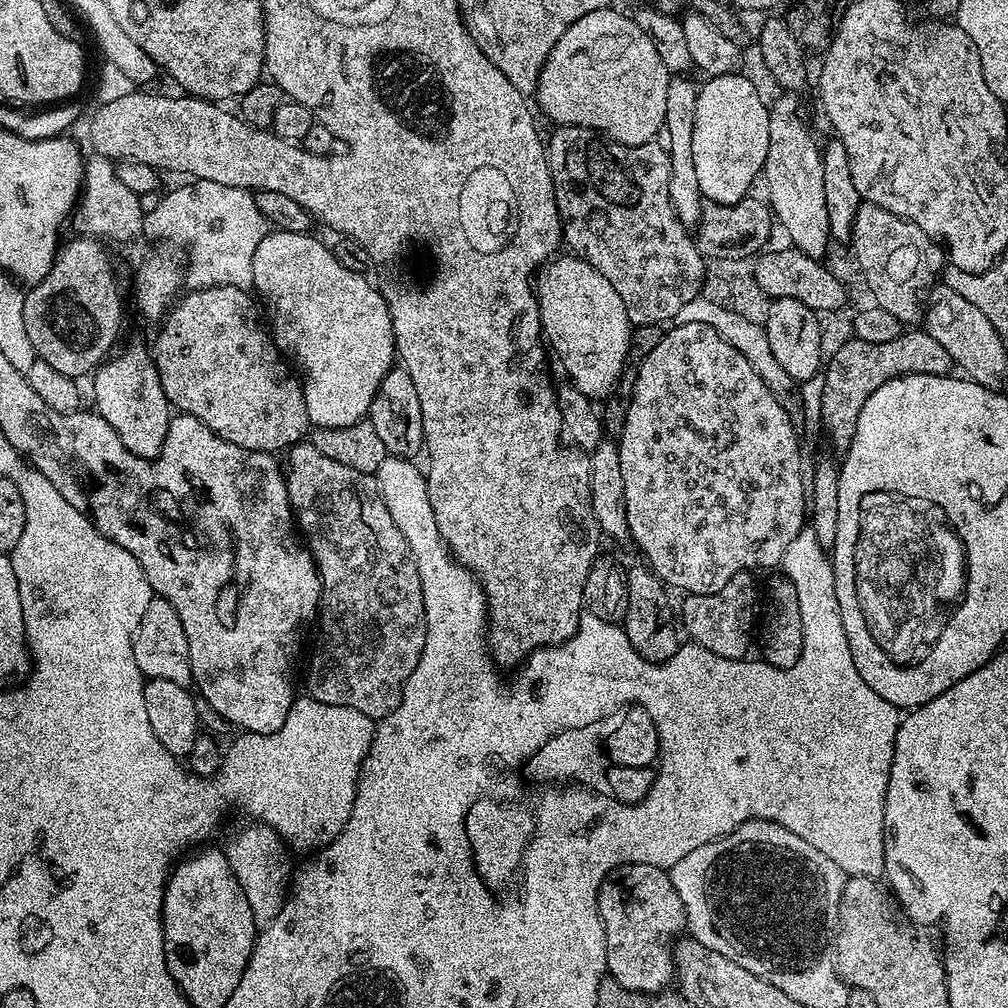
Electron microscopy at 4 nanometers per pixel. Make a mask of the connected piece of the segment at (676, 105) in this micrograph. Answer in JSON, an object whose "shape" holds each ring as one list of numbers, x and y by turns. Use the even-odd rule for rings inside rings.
{"shape":[[676,74,671,77,666,86,666,118,662,129,663,135,668,135,666,147,670,158,670,202,674,214,685,226,695,226,700,223,700,215,705,206,705,199,700,195,698,186,698,173,694,170,694,146,692,135,694,134,694,110,698,110,697,81,687,80,684,74]]}

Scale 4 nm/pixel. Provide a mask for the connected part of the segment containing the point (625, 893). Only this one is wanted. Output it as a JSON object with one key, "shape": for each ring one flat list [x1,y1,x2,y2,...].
{"shape":[[655,864,639,865,638,872,640,876,613,874,600,887,598,910,606,934,607,975,631,992,655,994,673,983,676,962,672,959,672,938,685,931,686,921,671,875]]}

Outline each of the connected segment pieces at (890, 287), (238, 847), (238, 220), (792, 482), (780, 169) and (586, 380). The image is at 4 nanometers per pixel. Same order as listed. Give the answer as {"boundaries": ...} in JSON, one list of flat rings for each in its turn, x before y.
{"boundaries":[[[867,202,861,203,854,220,851,248,866,284,876,299,873,301,879,307,890,310,890,314,894,314,901,325,919,325,922,320,920,295,924,291,925,295,943,273,946,267,945,249,920,226]],[[259,822,249,825,233,838,228,848,225,847,224,853,239,885,242,886,256,924,264,928,272,924,285,904,294,866,290,864,291,853,287,845,272,828]],[[193,179,173,192,164,192,160,203,144,217,143,235,153,236,156,240,169,240,172,244,188,244,188,268,186,264,186,284,188,288,213,288,214,286,234,286,245,290,252,288,254,282,254,250,258,242,267,236,270,225,262,210,256,204,251,191,221,183]],[[686,322,672,326,660,337,658,346,646,354,646,358,635,369,636,382,632,386,630,414,626,414,626,426,618,437,622,478,626,482,626,518,628,535,632,542,644,551,647,567,651,568,669,589,681,588,681,593,710,595,722,590,734,574,772,568,781,563,786,546,798,538,806,526,806,476,800,473,800,440,796,437,793,417,774,398,770,386,758,376,758,370,718,330,702,322]],[[780,94,776,101,771,101,768,109,770,118,770,150,766,150,766,162,762,173,763,183,768,183,767,203,770,205,773,217,784,227,789,236,791,247,805,252,807,256,824,258,830,245,828,234,828,215,826,214,826,190,822,187,822,148,812,137,804,116,800,113,800,99,796,94]],[[575,254,557,255,540,269,534,280,536,299,540,302,540,326,547,347,556,351,560,364,571,384,589,398,604,398,619,385,628,364,628,351,632,345,632,329,626,306,618,298,618,290]]]}

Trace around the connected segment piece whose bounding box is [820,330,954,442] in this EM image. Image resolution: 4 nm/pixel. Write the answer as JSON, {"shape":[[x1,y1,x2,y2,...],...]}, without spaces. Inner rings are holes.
{"shape":[[927,330,905,331,894,338,894,342,849,339,833,356,831,353,827,357,822,372,824,385,820,388,820,420,832,440,847,442,852,439,858,426,858,414,862,414,862,406,866,406,870,394,874,394,878,386,899,376,906,376,909,372,946,376,954,368,950,354,946,354,946,346,942,346,942,342,938,342,938,338,931,336]]}

